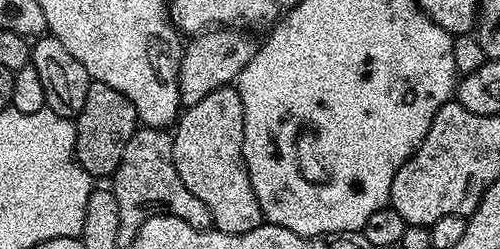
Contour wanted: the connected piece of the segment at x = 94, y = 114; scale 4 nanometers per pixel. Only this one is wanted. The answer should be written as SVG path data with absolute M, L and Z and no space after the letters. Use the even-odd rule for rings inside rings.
M92 81L89 93L85 93L85 109L81 109L74 120L75 162L85 168L88 176L114 176L121 165L121 153L125 153L125 145L129 145L129 137L133 137L138 123L139 115L125 93L117 93L117 89L109 85Z

